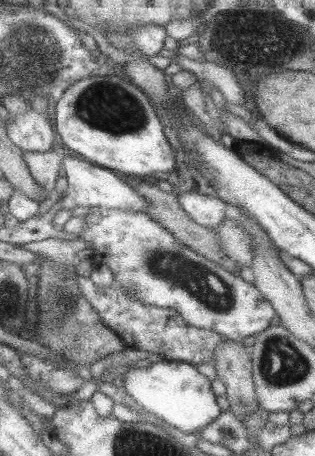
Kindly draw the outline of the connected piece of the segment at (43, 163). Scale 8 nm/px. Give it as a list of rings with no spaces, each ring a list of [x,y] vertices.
[[[61,149],[45,152],[23,151],[23,162],[26,162],[27,170],[30,170],[30,175],[44,194],[48,195],[55,186],[57,170],[62,168],[62,154]]]

